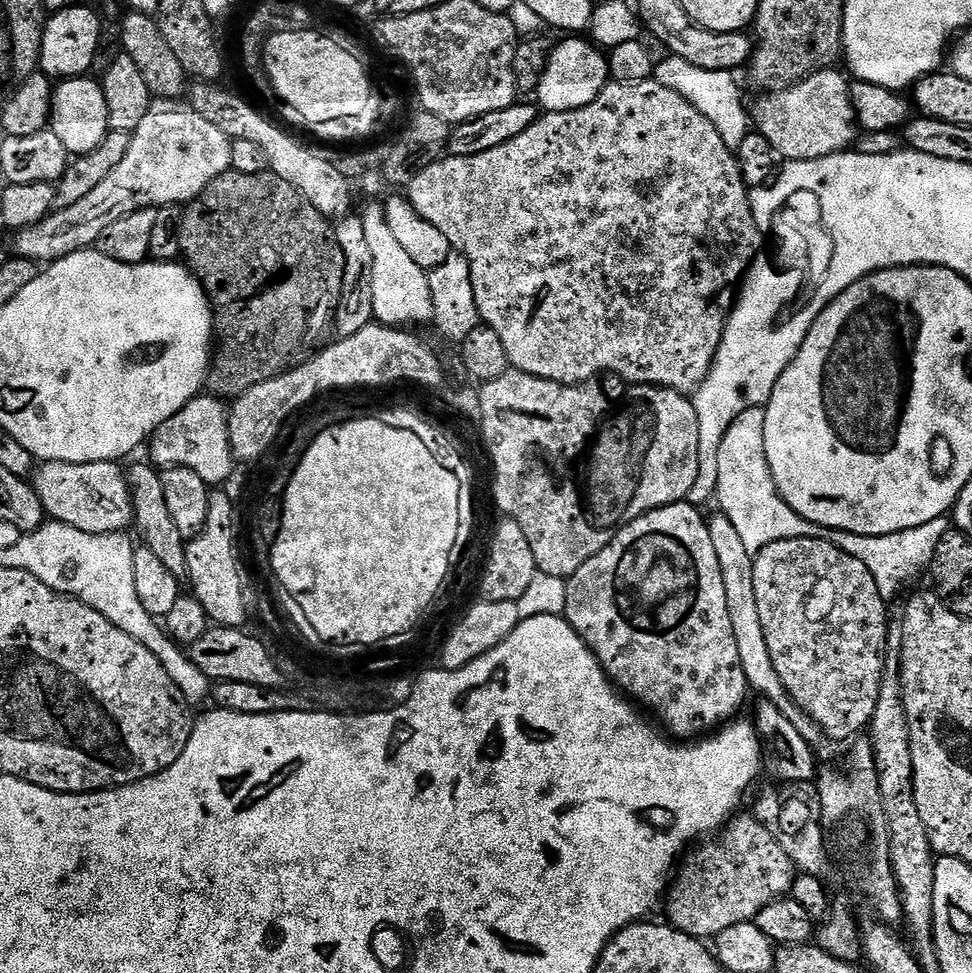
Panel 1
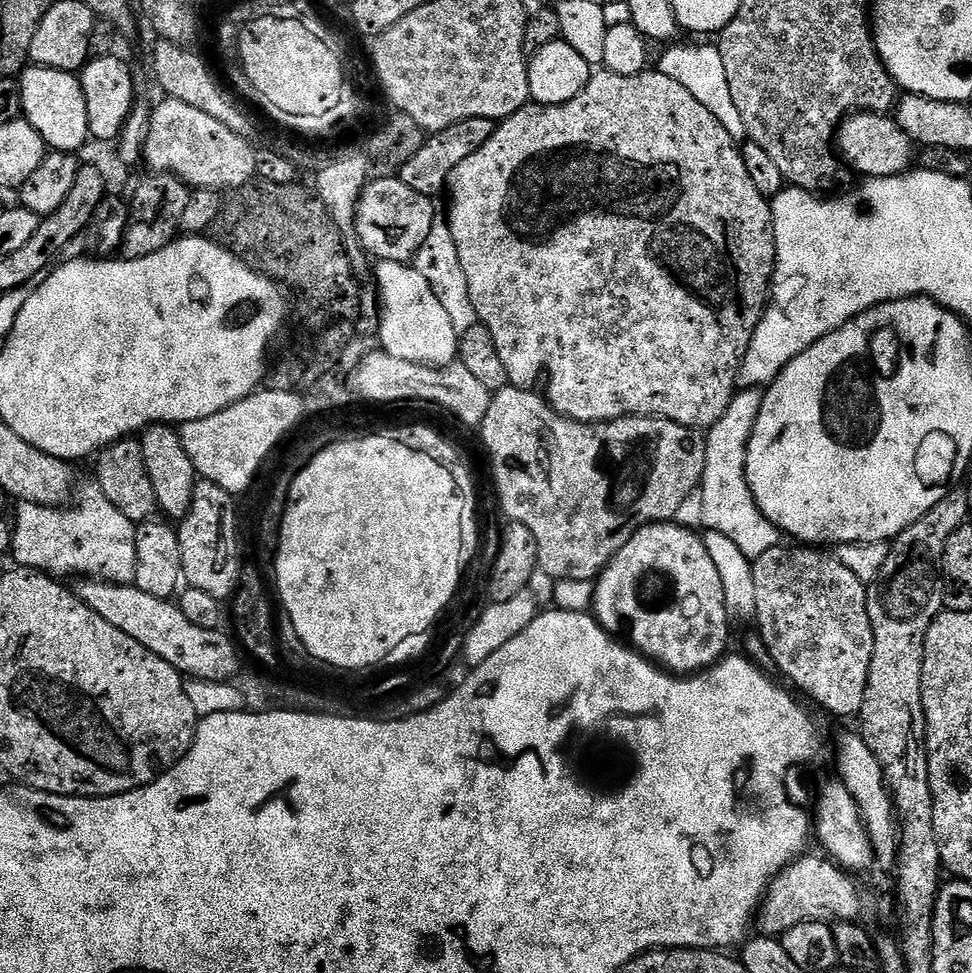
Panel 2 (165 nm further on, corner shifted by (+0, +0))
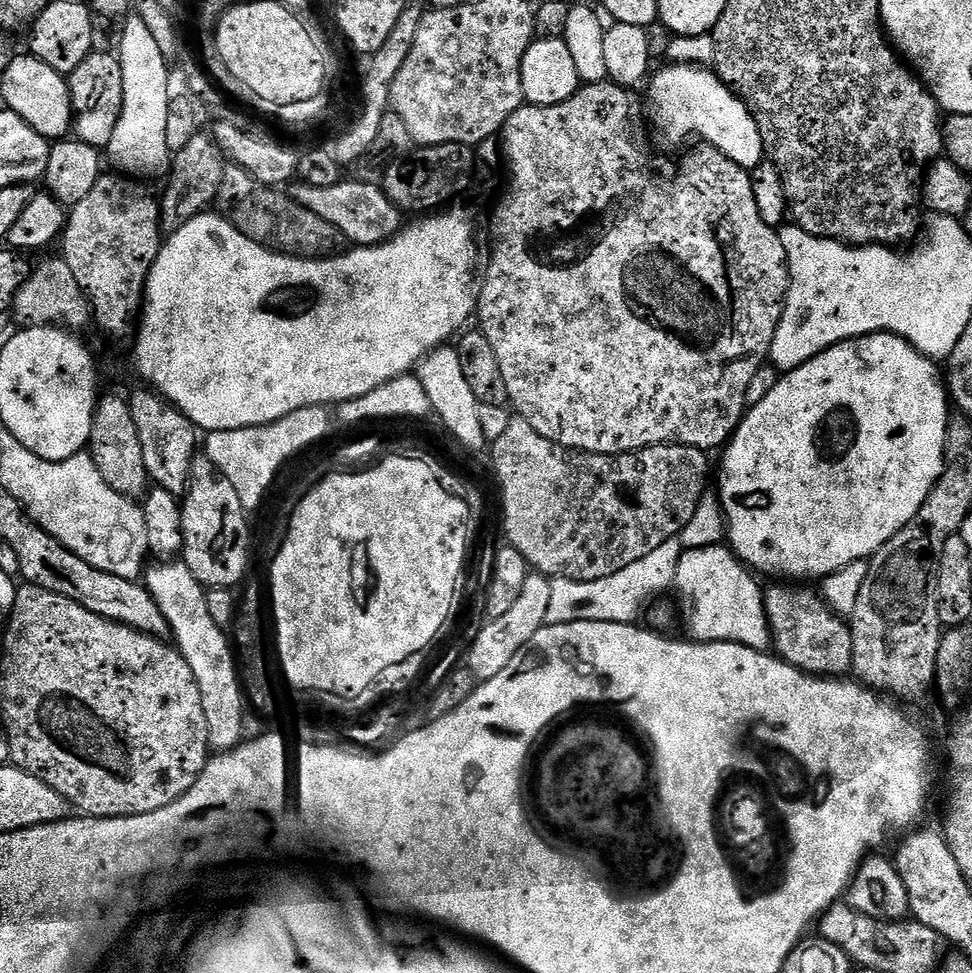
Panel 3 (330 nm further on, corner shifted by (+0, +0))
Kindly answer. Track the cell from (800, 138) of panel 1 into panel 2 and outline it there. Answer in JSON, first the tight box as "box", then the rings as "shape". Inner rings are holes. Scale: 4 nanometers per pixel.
{"box":[834,112,914,178],"shape":[[[854,112],[851,116],[846,116],[836,129],[834,144],[843,163],[850,164],[853,170],[861,172],[861,177],[864,178],[900,176],[913,167],[914,145],[912,139],[904,133],[902,126],[898,126],[898,122],[888,114]]]}

